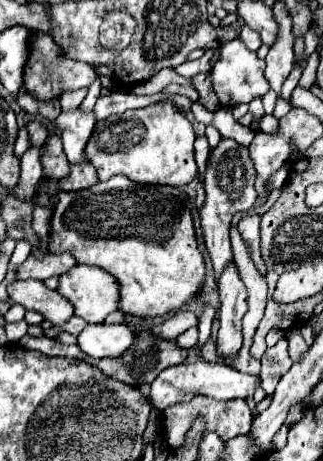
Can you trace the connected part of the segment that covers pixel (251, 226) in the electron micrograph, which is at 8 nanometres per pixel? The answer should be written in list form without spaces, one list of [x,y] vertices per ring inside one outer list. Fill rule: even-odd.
[[[253,215],[244,217],[238,224],[242,237],[250,246],[250,256],[258,271],[266,275],[266,263],[263,261],[260,250],[260,221],[261,216]]]

